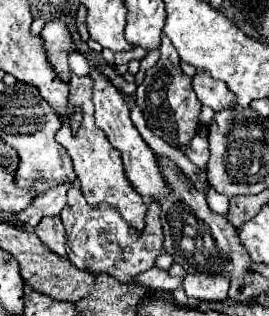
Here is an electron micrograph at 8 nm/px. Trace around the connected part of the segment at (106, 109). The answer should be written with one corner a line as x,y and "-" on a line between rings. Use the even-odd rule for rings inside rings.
92,70
88,74
94,82
94,106
96,106
96,126
102,128
108,136
108,140
112,142
112,146
116,150
120,150
122,154
122,160
124,160
124,168
126,168
126,176
128,180
132,182
132,186
136,188
136,192
140,192
140,196
144,198
154,198
154,196
166,196
170,190
168,190
168,184
164,182
160,170
158,170
158,164
156,164
156,154
148,148
148,144
142,140
142,136
138,134
138,130
134,128
132,120
130,120
130,108
128,104
124,102
122,94
112,86
112,82
102,76
100,72

